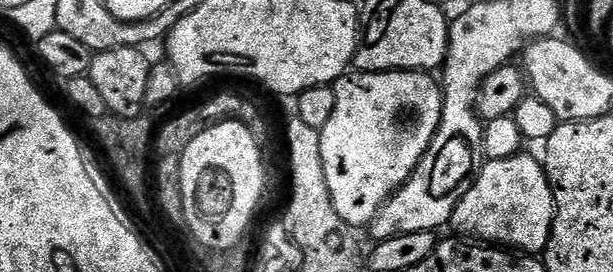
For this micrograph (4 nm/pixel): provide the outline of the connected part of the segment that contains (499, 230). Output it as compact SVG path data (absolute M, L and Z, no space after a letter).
M520 154L513 158L487 160L479 169L473 186L465 198L455 208L451 215L450 227L455 227L460 237L470 238L488 246L502 246L507 250L518 250L523 254L539 254L546 249L551 241L551 227L555 221L555 195L551 183L547 181L547 171L538 159L528 154Z

